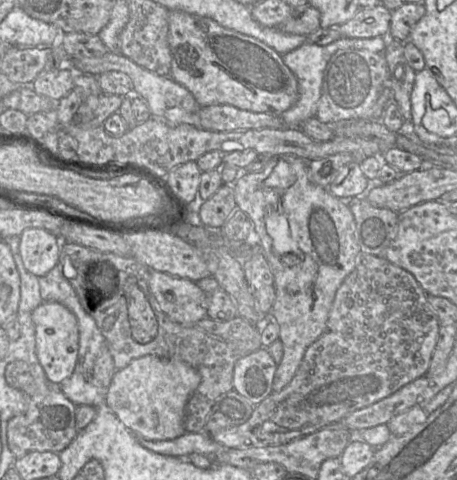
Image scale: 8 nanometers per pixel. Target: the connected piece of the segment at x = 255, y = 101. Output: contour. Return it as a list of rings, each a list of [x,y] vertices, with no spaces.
[[[180,10],[169,11],[168,16],[169,34],[168,43],[172,55],[170,77],[177,83],[184,86],[194,96],[195,100],[201,107],[228,104],[236,108],[252,111],[256,113],[268,113],[280,116],[281,113],[292,107],[298,100],[298,81],[293,72],[286,66],[283,61],[282,55],[275,51],[273,48],[266,45],[264,42],[245,34],[239,33],[235,30],[221,26],[215,20],[204,17],[192,15]]]

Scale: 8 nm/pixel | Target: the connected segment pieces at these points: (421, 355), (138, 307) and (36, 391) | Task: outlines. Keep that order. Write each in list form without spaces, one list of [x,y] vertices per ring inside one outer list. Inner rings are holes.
[[[361,253],[355,269],[336,292],[326,330],[307,348],[291,382],[257,404],[246,422],[209,434],[224,449],[276,446],[338,423],[355,410],[370,406],[425,375],[436,348],[440,326],[428,302],[428,294],[412,273],[383,256]]]
[[[64,242],[58,267],[74,288],[83,309],[94,318],[105,337],[116,370],[126,367],[133,359],[154,355],[185,362],[199,372],[201,382],[188,399],[184,428],[187,432],[205,431],[215,400],[233,389],[236,361],[262,347],[261,327],[239,315],[226,321],[206,317],[192,325],[173,321],[161,310],[150,291],[151,269],[132,256]]]
[[[14,360],[8,363],[4,377],[9,386],[23,391],[29,398],[27,410],[8,421],[7,441],[14,458],[21,458],[32,451],[59,453],[64,450],[78,433],[75,422],[77,405],[61,392],[59,385],[49,385],[45,380],[34,378],[25,361]]]

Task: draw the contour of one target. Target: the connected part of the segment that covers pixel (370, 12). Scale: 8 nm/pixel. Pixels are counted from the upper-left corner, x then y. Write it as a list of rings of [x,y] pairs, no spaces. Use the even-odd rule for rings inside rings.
[[[378,3],[377,5],[370,7],[370,8],[360,8],[358,12],[354,15],[354,17],[341,24],[338,27],[331,27],[337,28],[338,31],[342,34],[343,37],[347,38],[373,38],[373,37],[387,37],[390,29],[390,21],[391,21],[391,11],[387,9],[382,3]]]

